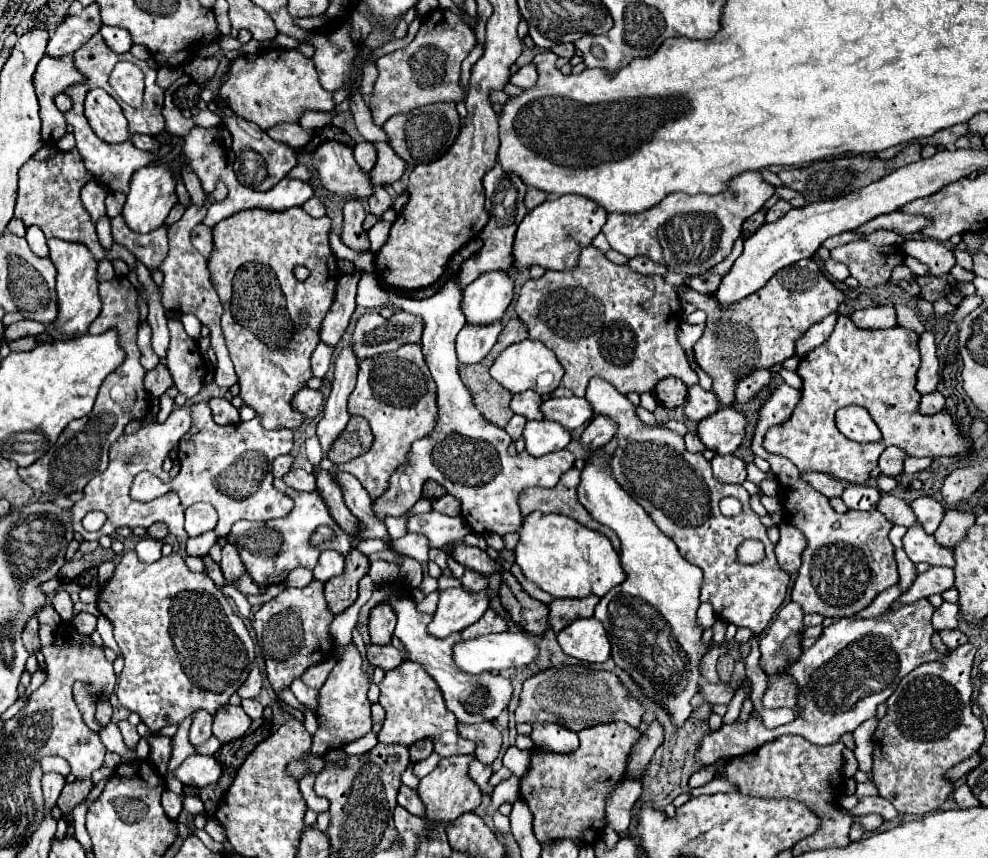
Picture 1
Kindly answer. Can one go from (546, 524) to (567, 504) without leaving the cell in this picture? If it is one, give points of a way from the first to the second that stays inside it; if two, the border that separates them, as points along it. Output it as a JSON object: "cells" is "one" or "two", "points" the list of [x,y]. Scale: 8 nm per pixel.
{"cells":"two","points":[[522,521],[534,511],[541,511],[545,514],[565,515],[579,521],[590,529],[603,533],[618,552]]}

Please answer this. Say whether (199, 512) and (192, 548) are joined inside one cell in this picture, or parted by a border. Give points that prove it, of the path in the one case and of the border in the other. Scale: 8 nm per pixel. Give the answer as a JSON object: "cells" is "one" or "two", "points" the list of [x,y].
{"cells":"two","points":[[188,537],[199,537],[200,535],[207,533],[208,531],[215,530]]}

